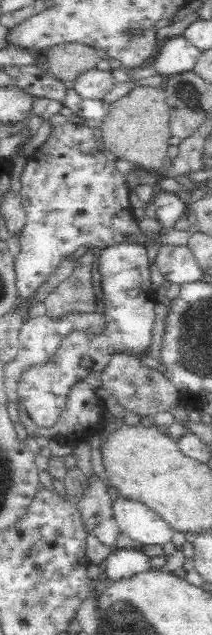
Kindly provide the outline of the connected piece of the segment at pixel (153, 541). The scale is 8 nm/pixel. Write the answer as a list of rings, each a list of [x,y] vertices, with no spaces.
[[[119,496],[111,500],[113,518],[132,541],[143,545],[164,545],[172,541],[174,530],[159,513],[144,503]]]

